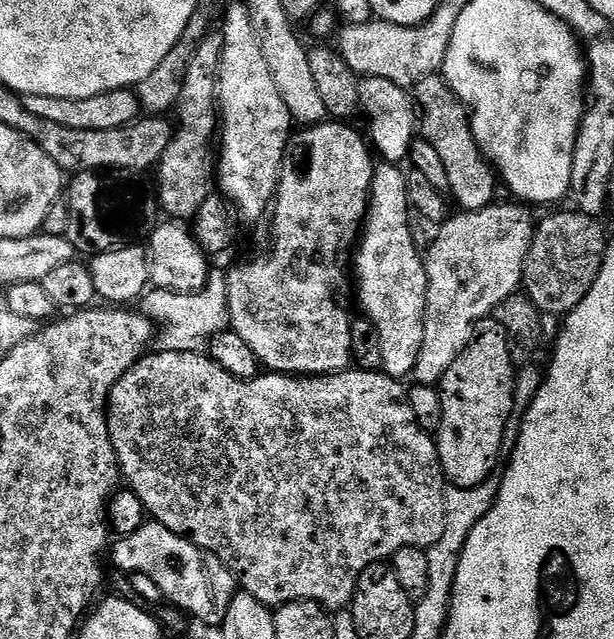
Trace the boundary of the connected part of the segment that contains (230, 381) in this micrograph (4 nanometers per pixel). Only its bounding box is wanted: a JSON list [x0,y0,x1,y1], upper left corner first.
[106,349,448,609]

